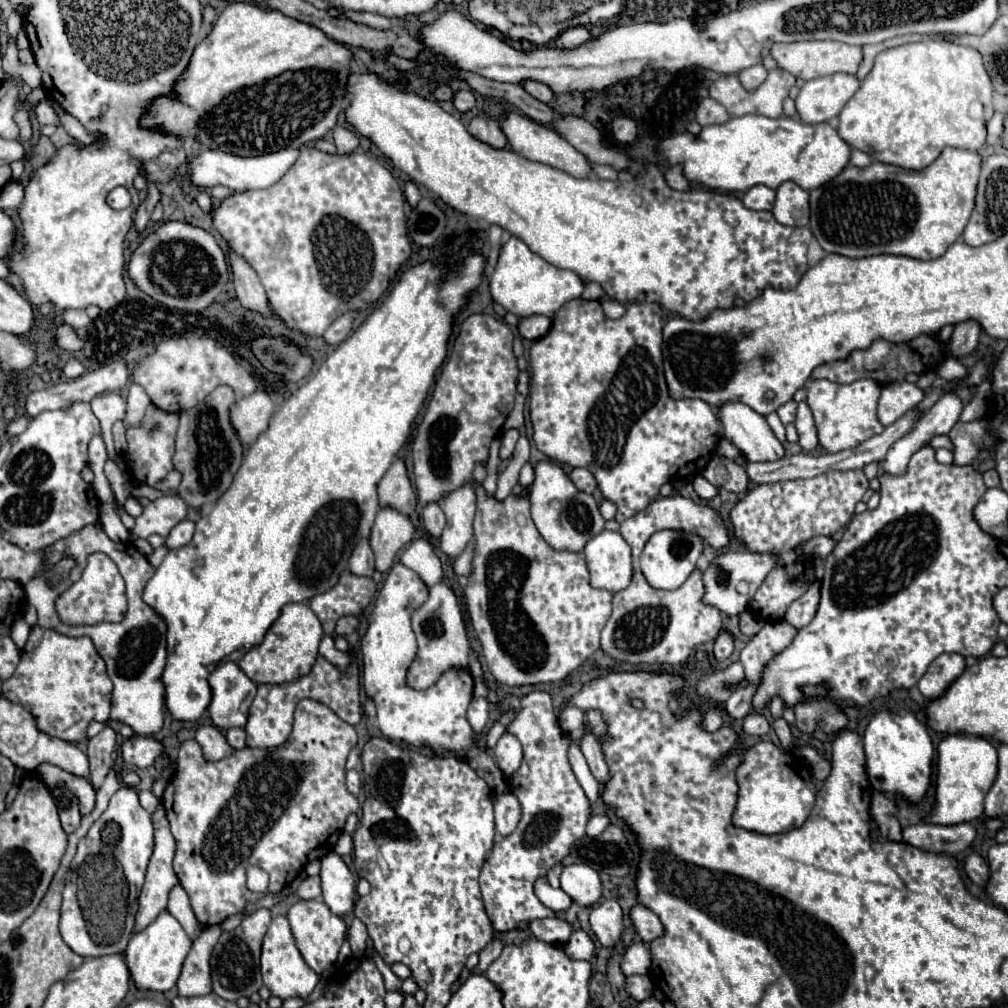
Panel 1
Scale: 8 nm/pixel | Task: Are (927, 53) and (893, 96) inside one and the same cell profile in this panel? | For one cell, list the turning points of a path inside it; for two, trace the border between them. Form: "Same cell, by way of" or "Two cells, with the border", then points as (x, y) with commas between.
Same cell, by way of (893, 94)

